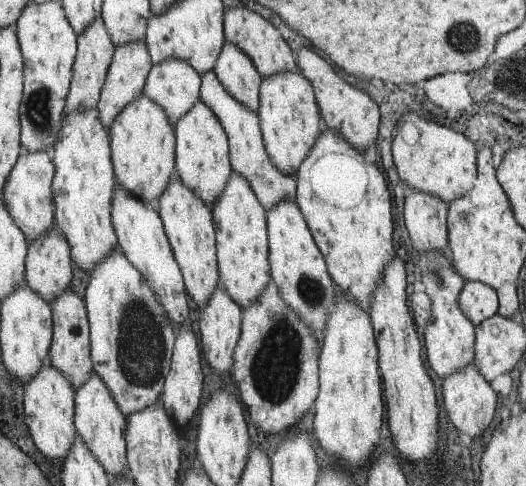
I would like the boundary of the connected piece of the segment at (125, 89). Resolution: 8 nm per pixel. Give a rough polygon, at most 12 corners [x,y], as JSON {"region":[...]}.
{"region":[[143,41],[115,46],[96,107],[105,129],[142,95]]}

